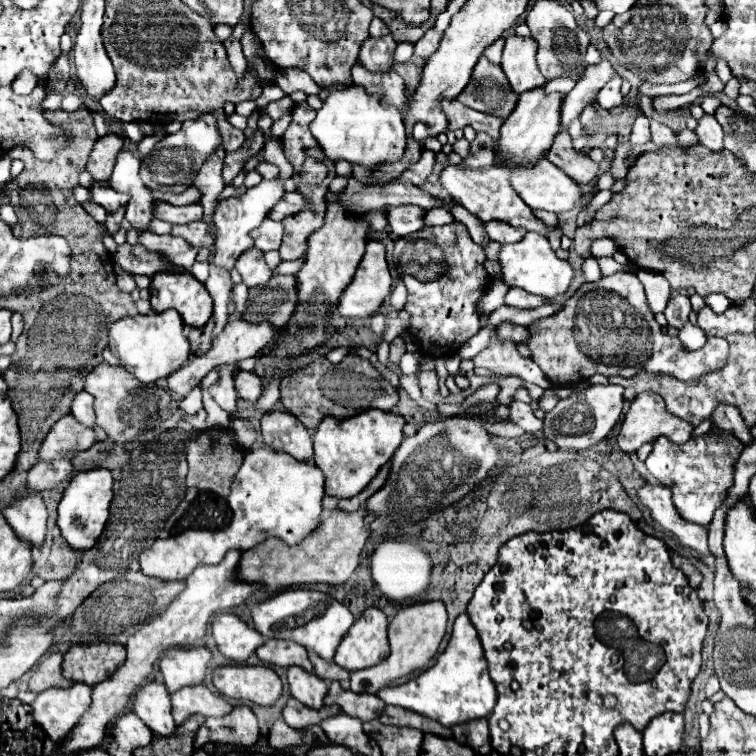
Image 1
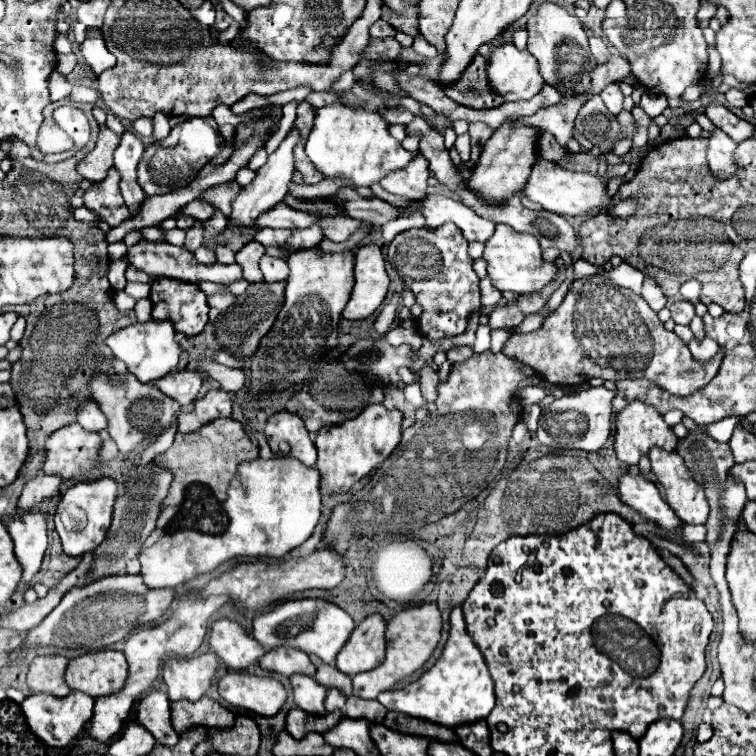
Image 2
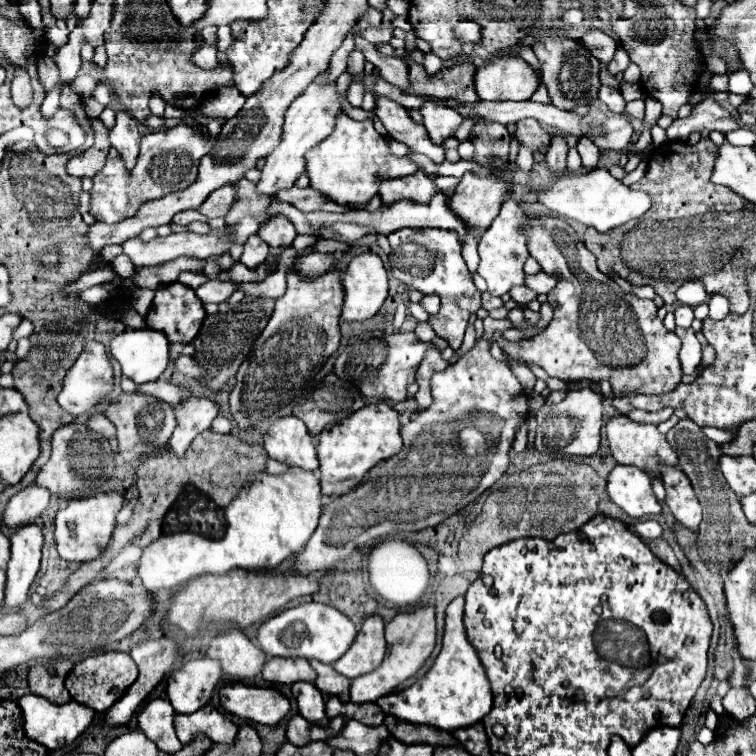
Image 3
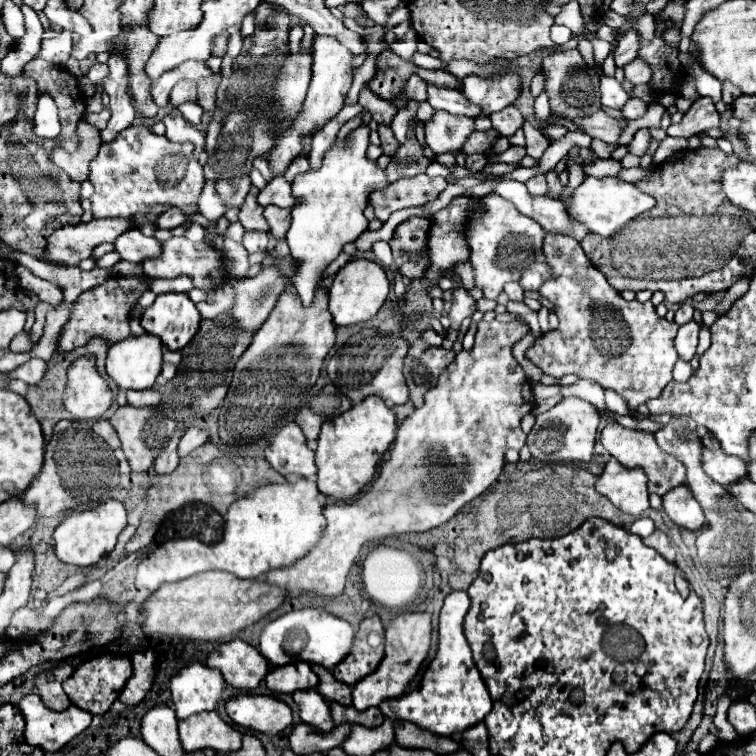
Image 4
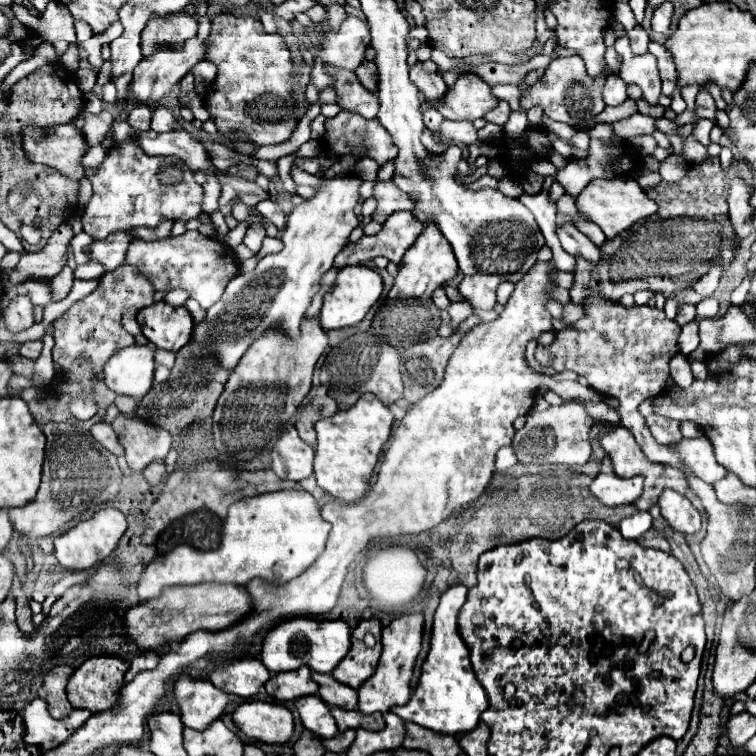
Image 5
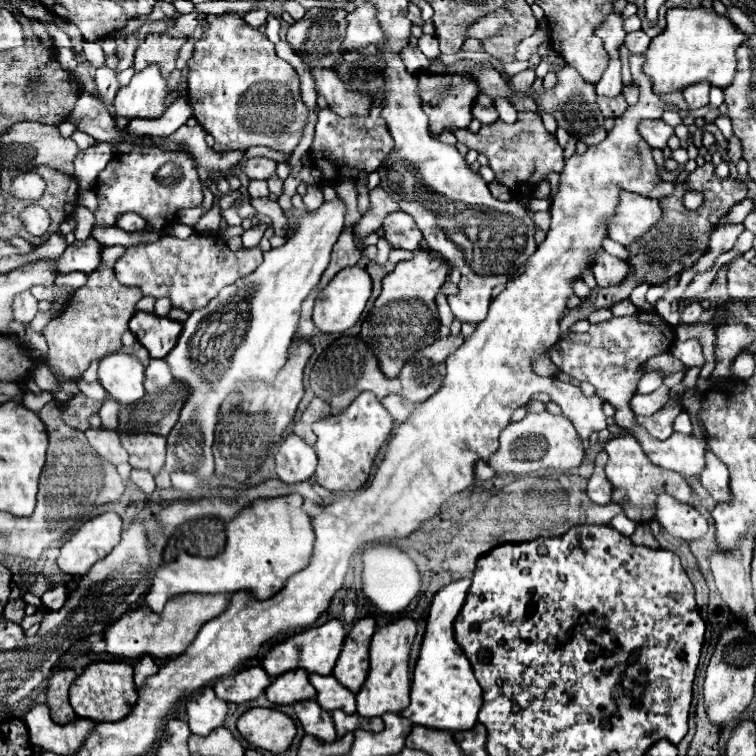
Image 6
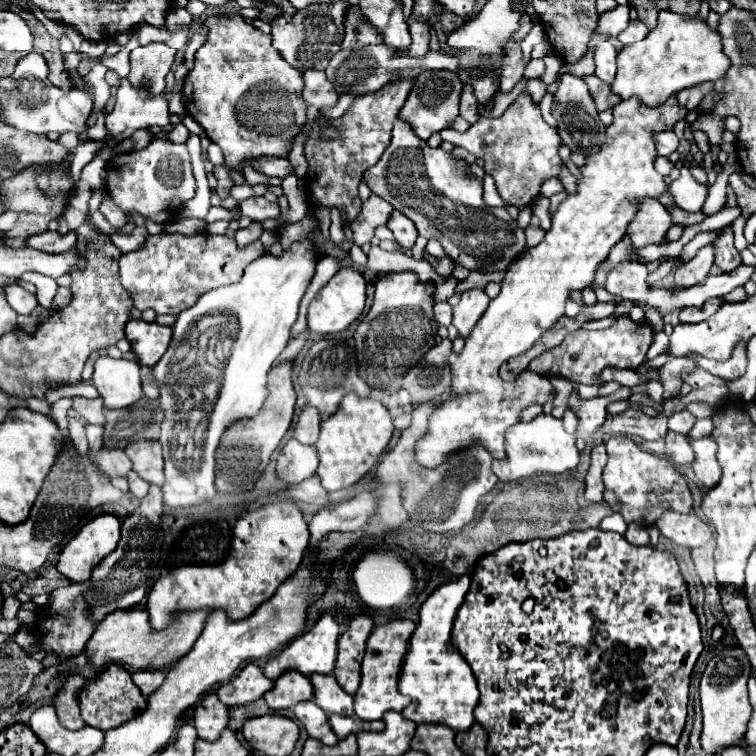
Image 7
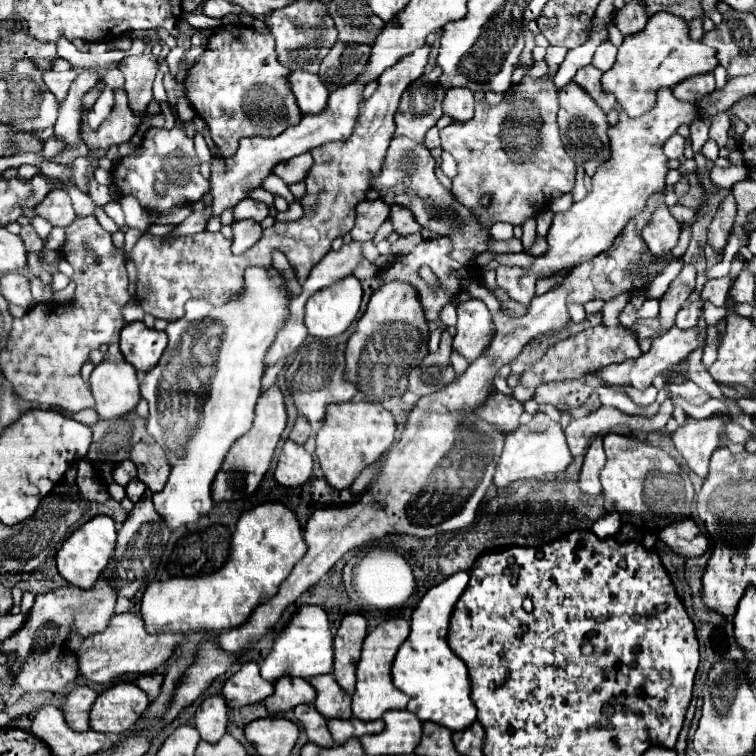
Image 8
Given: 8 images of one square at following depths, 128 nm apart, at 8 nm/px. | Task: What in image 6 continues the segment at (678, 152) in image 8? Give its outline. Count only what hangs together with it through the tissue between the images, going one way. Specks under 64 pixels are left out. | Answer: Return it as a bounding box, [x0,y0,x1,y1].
[640,120,674,148]

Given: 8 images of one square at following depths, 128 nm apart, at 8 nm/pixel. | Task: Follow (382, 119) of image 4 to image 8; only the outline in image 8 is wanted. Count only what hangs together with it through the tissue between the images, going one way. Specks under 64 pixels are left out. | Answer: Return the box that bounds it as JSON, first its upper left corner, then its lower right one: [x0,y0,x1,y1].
[290,70,328,114]

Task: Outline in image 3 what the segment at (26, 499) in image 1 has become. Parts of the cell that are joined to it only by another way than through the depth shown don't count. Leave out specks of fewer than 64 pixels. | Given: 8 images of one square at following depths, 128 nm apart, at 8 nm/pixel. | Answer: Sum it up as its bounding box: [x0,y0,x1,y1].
[4,524,44,606]

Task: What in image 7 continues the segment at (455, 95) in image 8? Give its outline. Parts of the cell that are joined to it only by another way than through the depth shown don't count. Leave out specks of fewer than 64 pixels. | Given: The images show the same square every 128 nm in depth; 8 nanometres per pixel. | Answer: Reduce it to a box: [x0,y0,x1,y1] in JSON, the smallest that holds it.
[460,84,478,124]

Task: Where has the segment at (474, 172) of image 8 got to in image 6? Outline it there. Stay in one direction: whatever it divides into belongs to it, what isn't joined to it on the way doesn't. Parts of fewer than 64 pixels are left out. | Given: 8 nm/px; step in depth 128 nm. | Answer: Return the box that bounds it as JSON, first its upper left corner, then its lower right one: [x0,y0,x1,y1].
[452,112,564,194]

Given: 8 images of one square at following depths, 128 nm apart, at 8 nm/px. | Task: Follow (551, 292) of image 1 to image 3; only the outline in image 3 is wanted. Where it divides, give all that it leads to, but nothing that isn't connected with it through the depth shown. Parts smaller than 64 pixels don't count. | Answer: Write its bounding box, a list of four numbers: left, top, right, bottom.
[478,200,530,296]

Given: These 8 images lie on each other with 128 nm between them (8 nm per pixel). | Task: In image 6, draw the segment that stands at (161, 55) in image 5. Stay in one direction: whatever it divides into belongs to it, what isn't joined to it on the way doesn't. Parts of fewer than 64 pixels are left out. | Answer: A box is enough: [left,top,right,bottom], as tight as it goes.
[114,64,168,118]

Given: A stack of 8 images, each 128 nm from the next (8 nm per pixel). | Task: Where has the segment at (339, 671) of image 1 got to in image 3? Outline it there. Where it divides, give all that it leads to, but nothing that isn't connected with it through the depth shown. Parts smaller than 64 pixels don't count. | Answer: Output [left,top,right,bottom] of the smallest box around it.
[310,660,350,702]

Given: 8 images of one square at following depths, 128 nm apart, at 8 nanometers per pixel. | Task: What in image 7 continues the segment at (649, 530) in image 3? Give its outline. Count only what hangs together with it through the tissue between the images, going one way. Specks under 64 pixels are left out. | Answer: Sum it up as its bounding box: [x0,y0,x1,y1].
[600,512,626,534]

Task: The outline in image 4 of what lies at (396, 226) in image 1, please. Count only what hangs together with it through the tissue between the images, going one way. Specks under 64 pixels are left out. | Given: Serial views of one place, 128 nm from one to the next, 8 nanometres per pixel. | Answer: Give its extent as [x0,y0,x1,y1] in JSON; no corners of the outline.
[256,178,296,208]

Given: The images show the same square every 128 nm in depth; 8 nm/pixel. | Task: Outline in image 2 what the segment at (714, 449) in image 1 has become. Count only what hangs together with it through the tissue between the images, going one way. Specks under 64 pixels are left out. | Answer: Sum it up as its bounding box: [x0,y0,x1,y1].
[650,448,710,524]

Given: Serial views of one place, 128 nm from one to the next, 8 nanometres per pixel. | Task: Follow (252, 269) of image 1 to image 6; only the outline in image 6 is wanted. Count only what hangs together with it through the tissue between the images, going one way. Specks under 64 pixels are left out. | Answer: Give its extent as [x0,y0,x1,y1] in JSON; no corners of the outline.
[242,224,266,248]

